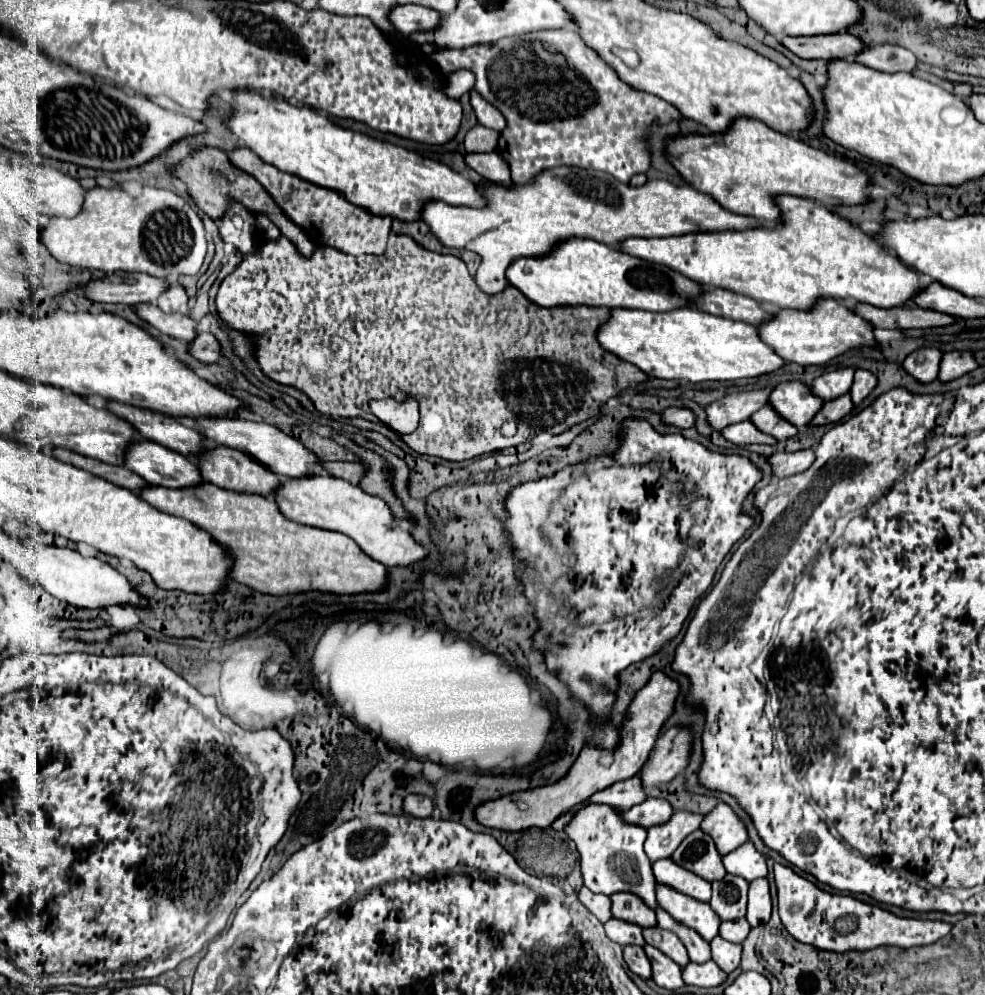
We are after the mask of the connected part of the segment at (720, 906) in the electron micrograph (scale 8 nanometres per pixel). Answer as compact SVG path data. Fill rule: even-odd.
M726 874L724 880L712 882L712 910L720 920L738 920L746 914L746 894L748 882L740 876Z

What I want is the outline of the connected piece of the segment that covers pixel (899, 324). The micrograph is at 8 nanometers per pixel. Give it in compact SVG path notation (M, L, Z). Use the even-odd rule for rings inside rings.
M858 304L856 314L860 314L864 320L872 322L876 328L898 328L898 330L910 330L910 328L936 328L936 326L948 326L954 324L956 318L948 314L940 314L936 310L924 310L916 306L902 306L902 308L876 308L870 304Z

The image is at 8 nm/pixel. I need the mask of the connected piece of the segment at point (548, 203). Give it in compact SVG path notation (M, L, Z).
M558 166L536 176L534 184L512 186L510 190L486 184L482 192L488 208L448 206L444 202L428 202L422 220L432 228L442 244L474 250L481 256L476 273L478 286L496 294L508 288L506 270L516 256L544 256L552 244L570 238L592 238L610 246L622 244L626 238L664 238L696 232L724 232L760 228L764 222L734 214L722 208L712 196L692 186L674 186L666 180L650 180L640 188L632 188L598 170L576 166Z

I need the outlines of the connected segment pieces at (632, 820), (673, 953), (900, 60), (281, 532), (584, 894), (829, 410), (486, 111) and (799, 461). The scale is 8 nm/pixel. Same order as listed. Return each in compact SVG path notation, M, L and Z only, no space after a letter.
M646 798L642 804L638 804L636 808L630 808L628 812L622 814L626 824L636 824L642 828L648 826L656 826L660 822L668 822L672 816L672 808L666 800L662 798Z
M646 928L646 930L644 930L644 940L646 940L650 946L658 948L660 952L664 952L668 958L672 958L672 960L674 960L678 966L682 966L682 968L690 962L684 944L682 944L680 938L678 938L674 932L670 932L670 930L664 930L664 928Z
M882 44L882 46L866 46L854 62L860 62L878 72L912 72L916 66L916 56L900 46Z
M200 484L192 488L160 488L148 486L138 492L142 500L160 508L166 514L180 516L192 524L212 532L214 540L230 548L234 556L232 580L270 596L328 592L328 594L366 594L386 588L390 568L366 556L352 538L296 524L278 512L278 504L264 496L238 494L218 488L214 484Z
M582 888L578 892L578 898L580 902L600 920L600 922L608 922L612 918L612 912L610 912L610 900L608 896L600 896L600 894L594 894L594 892L588 892L588 888Z
M850 394L840 396L832 402L824 402L820 412L810 420L810 426L824 426L824 424L830 424L830 422L840 422L852 408L854 406L852 406L852 400L850 400Z
M474 88L470 90L470 104L472 104L474 112L476 112L478 124L482 124L486 128L492 128L492 130L498 130L498 132L506 126L504 116L492 104L488 104Z
M800 450L800 452L778 452L768 458L772 466L772 476L776 478L786 478L792 474L798 474L806 470L814 462L814 452L812 450Z

